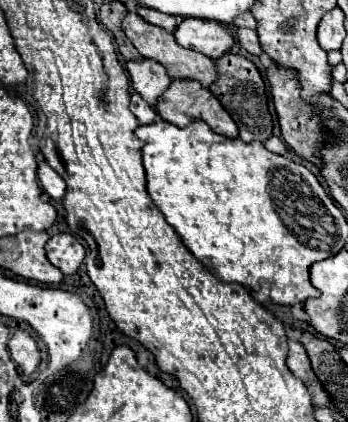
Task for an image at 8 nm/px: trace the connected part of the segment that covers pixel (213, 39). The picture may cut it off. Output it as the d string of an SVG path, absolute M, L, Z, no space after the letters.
M184 19L176 27L174 37L182 47L194 49L212 59L222 57L234 45L230 31L222 23L216 25L216 21L204 19Z

